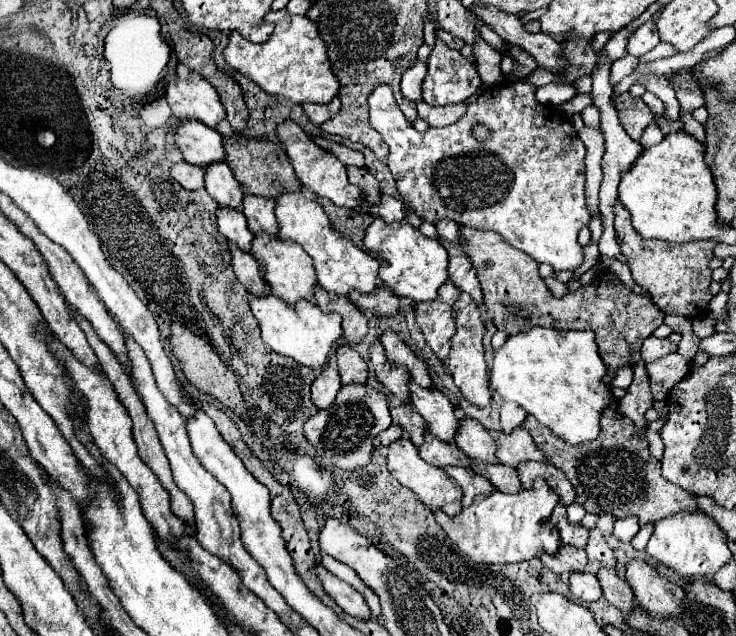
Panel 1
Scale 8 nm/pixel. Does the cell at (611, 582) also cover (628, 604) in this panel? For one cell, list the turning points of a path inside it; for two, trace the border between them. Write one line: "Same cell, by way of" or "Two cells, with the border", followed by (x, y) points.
Same cell, by way of (617, 597)

